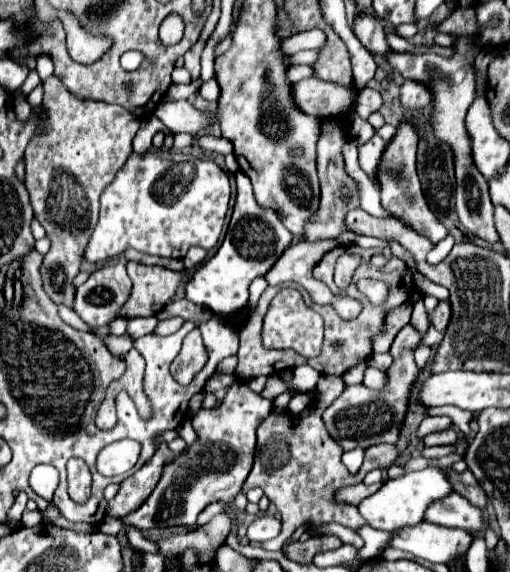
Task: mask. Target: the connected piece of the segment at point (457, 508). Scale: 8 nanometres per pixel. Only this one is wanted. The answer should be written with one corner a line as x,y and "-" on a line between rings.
453,494
453,496
433,504
433,508
429,508
425,518
431,524
455,526
455,528
463,528
463,530
473,532
473,534
483,530
483,512
481,512
481,508
469,504
469,500
459,496
459,494

